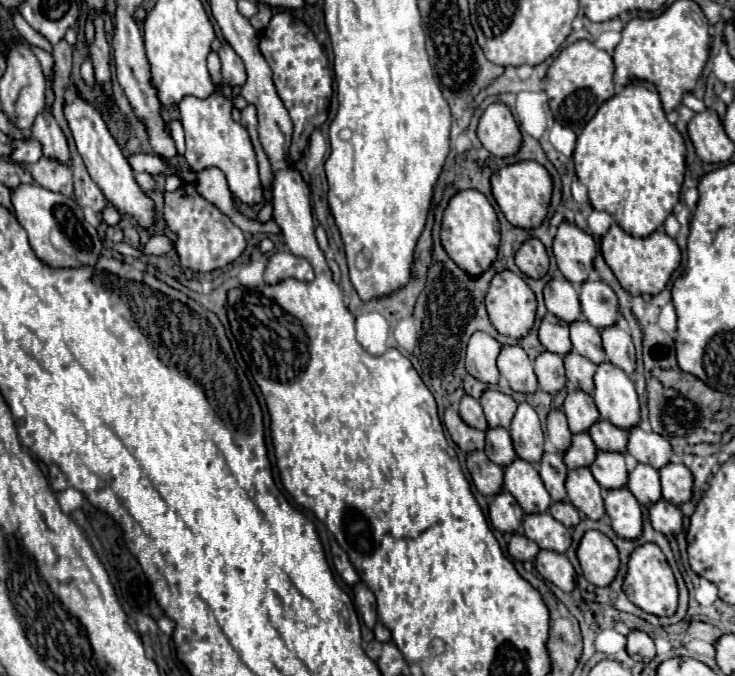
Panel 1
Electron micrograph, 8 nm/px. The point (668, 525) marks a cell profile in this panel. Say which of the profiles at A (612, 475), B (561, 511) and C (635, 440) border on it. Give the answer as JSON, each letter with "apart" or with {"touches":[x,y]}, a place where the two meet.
{"A":"apart","B":"apart","C":"apart"}

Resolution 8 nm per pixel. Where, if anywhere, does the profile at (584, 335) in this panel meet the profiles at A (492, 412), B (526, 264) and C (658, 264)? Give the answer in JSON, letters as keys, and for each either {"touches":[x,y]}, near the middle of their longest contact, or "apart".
{"A":"apart","B":"apart","C":"apart"}

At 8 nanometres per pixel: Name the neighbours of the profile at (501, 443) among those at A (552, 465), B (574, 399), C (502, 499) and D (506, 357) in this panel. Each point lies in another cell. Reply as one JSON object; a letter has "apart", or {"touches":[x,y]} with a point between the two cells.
{"A":"apart","B":"apart","C":"apart","D":"apart"}

